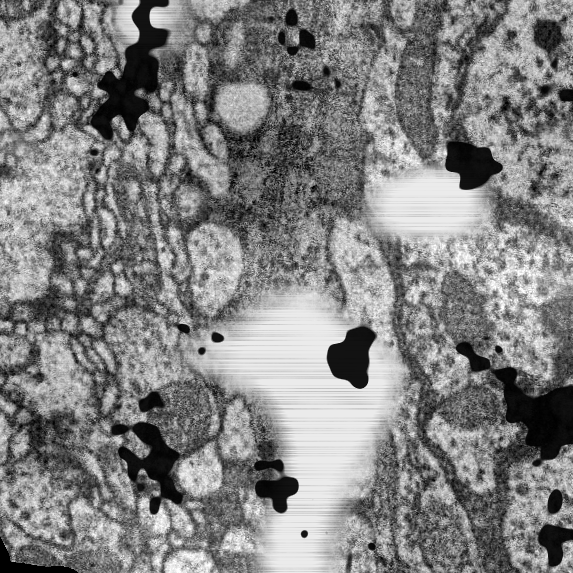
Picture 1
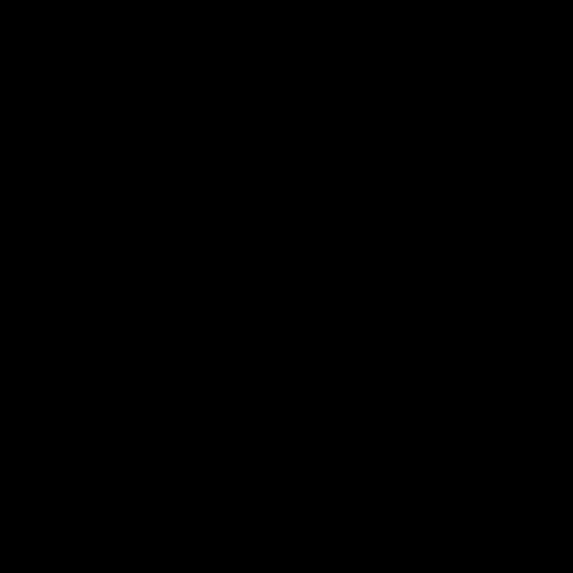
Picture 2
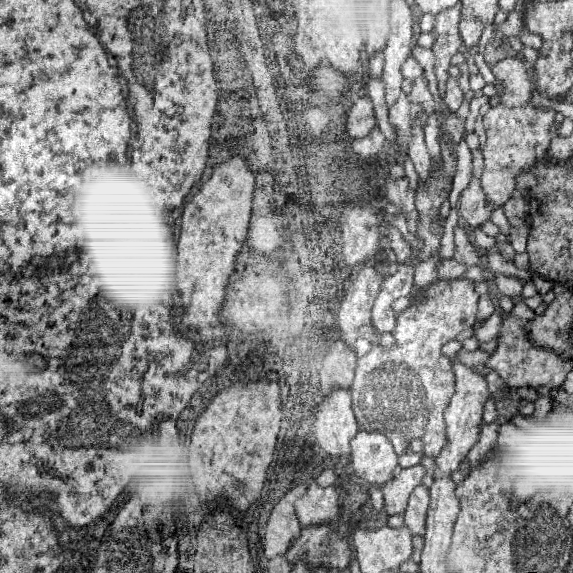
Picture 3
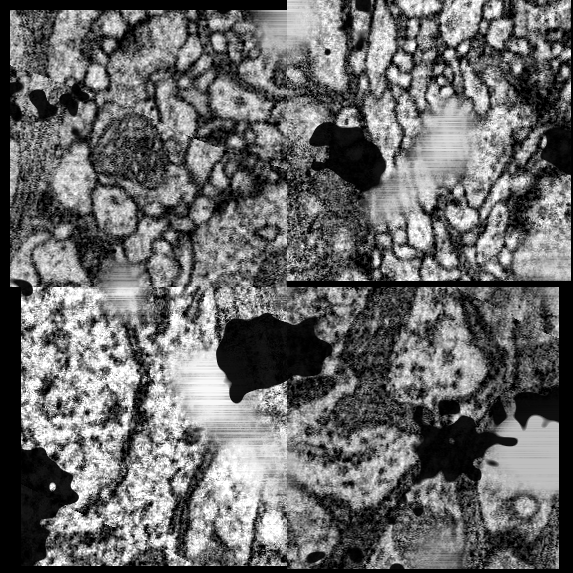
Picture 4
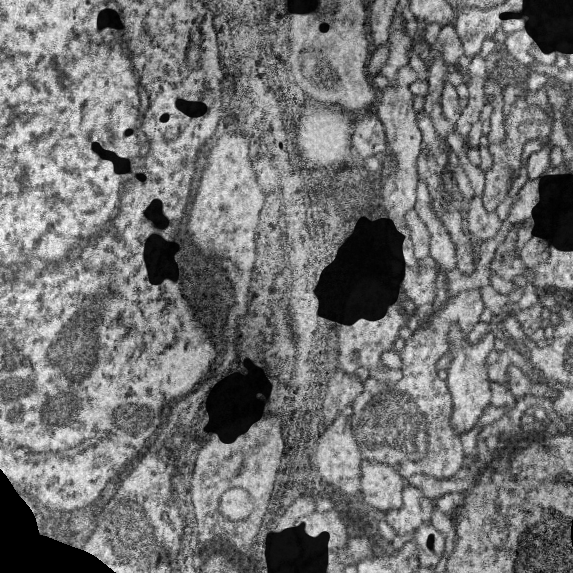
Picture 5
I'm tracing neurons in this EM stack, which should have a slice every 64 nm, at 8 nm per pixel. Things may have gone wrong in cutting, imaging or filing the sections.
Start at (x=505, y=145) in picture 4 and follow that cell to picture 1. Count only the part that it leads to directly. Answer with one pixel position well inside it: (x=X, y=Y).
(x=1, y=252)

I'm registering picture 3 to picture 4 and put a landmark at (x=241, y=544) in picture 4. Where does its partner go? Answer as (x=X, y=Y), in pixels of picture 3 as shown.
(x=235, y=250)

